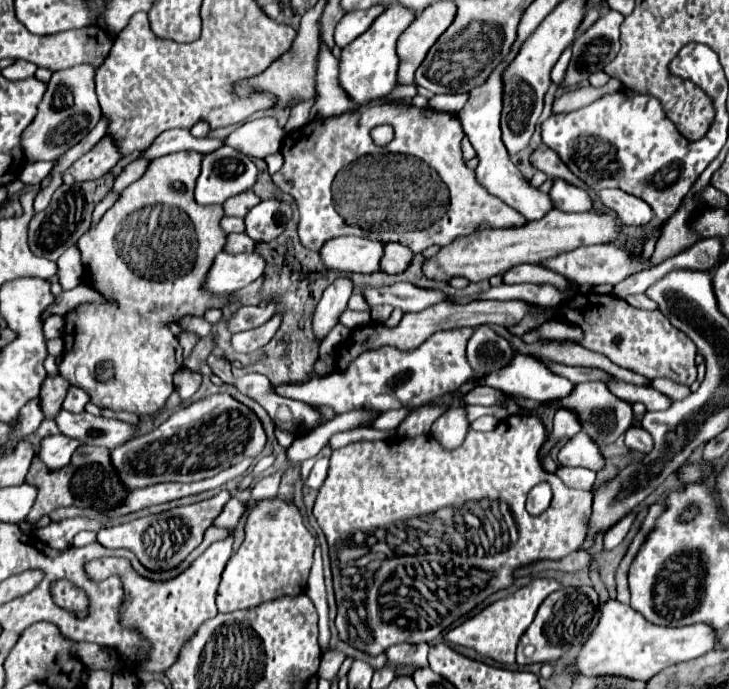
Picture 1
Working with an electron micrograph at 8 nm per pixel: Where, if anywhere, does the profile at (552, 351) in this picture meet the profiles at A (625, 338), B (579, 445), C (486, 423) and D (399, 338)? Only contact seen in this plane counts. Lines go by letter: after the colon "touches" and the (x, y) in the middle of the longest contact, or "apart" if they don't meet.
A: touches (612, 361)
B: apart
C: apart
D: touches (498, 324)

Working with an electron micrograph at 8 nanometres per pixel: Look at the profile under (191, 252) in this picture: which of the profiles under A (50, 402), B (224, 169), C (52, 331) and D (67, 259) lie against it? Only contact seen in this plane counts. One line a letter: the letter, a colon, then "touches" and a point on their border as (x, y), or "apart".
A: touches (66, 378)
B: touches (196, 179)
C: touches (63, 327)
D: touches (80, 262)

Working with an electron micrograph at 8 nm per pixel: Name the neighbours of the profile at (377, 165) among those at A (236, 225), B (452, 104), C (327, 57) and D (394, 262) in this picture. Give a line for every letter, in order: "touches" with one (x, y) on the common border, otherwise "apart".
A: apart
B: touches (441, 111)
C: touches (333, 114)
D: touches (402, 244)

